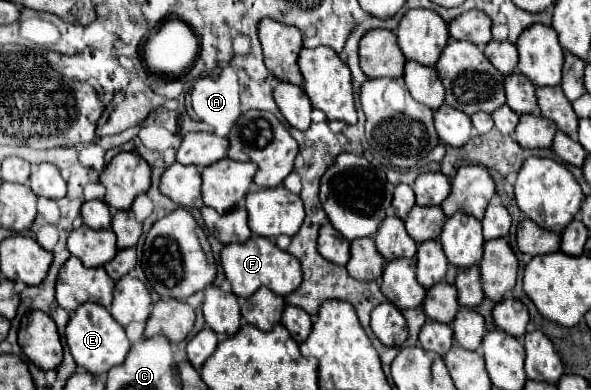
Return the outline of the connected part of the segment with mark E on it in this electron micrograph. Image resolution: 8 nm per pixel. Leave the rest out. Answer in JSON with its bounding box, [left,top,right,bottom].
[66,302,130,374]

